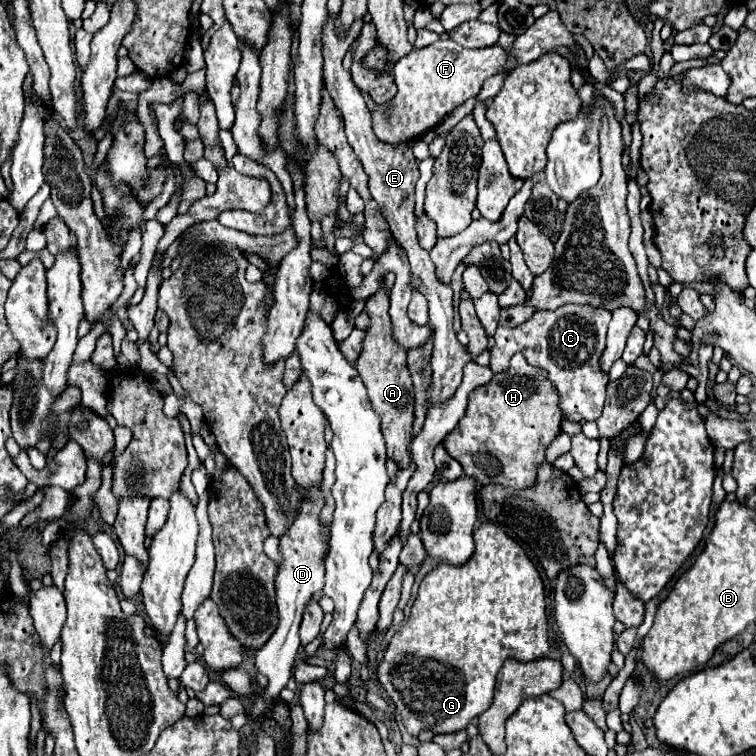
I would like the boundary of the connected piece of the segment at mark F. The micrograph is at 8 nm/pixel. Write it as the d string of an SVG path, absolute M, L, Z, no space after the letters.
M437 40L435 44L411 50L399 64L393 66L393 78L397 84L397 94L383 106L373 110L373 132L379 140L389 144L399 144L403 140L413 140L425 130L431 130L445 114L471 96L477 96L481 84L499 74L507 56L501 46L467 50L459 48L453 40Z

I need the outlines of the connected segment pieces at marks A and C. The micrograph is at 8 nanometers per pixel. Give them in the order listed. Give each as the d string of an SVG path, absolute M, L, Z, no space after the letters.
M381 288L377 294L373 294L367 300L365 310L369 312L371 326L365 332L365 342L363 342L363 352L357 360L357 370L359 376L369 392L369 400L375 408L375 412L381 416L381 432L387 444L387 456L397 462L397 466L407 466L409 456L407 456L407 440L411 440L411 424L413 424L413 406L415 406L415 394L413 394L413 382L411 374L407 370L407 354L403 348L391 340L391 318L387 316L389 308L389 294L385 288Z
M565 304L557 310L541 310L531 320L515 328L499 326L489 368L503 372L515 352L523 352L531 366L547 370L547 378L559 392L559 408L563 412L579 412L585 420L597 420L603 412L605 386L609 376L599 372L599 356L603 354L607 324L611 314L605 308Z

